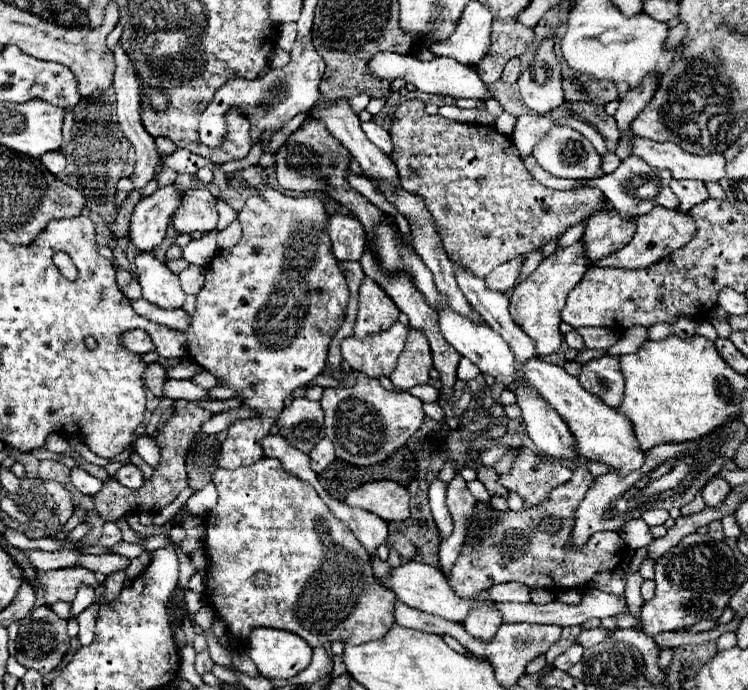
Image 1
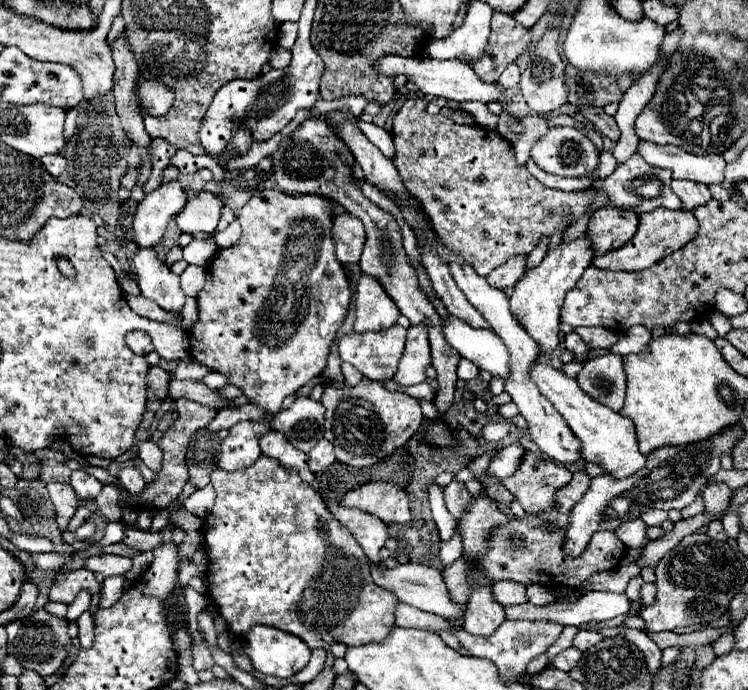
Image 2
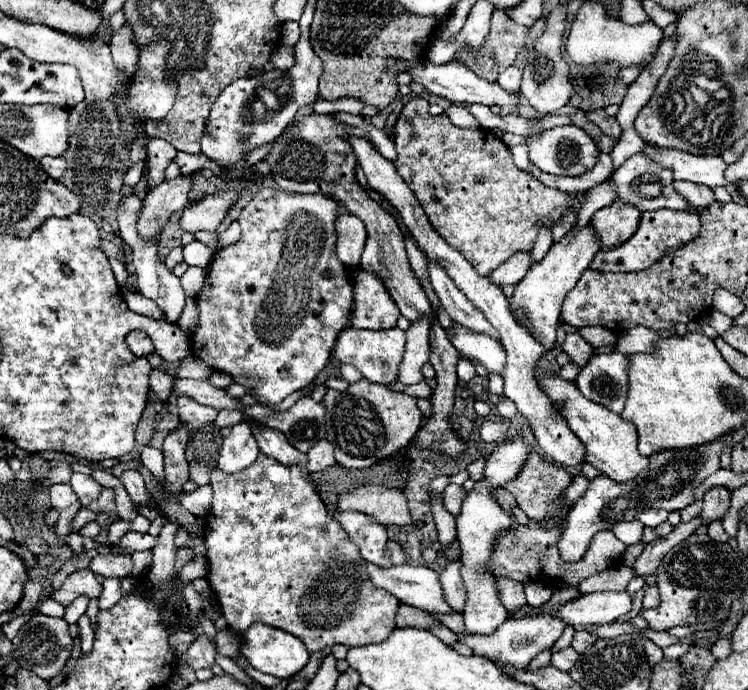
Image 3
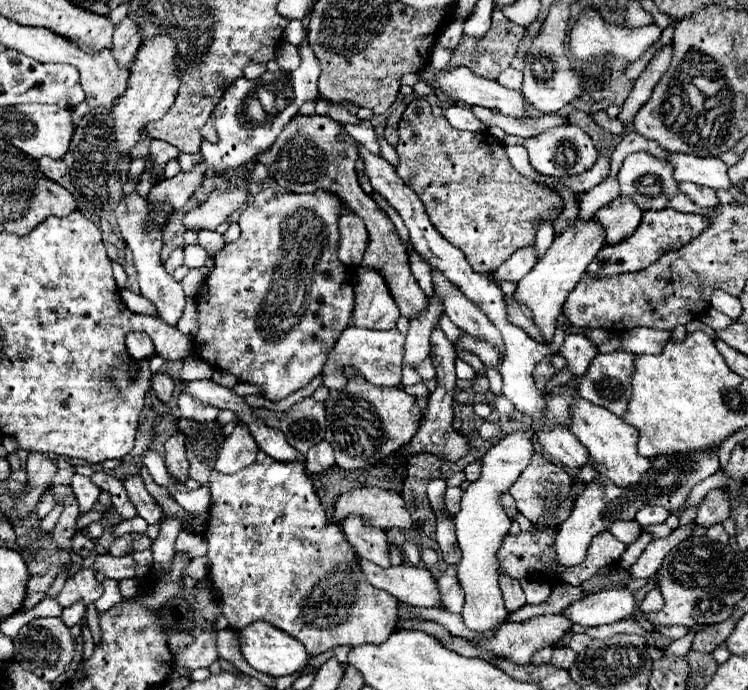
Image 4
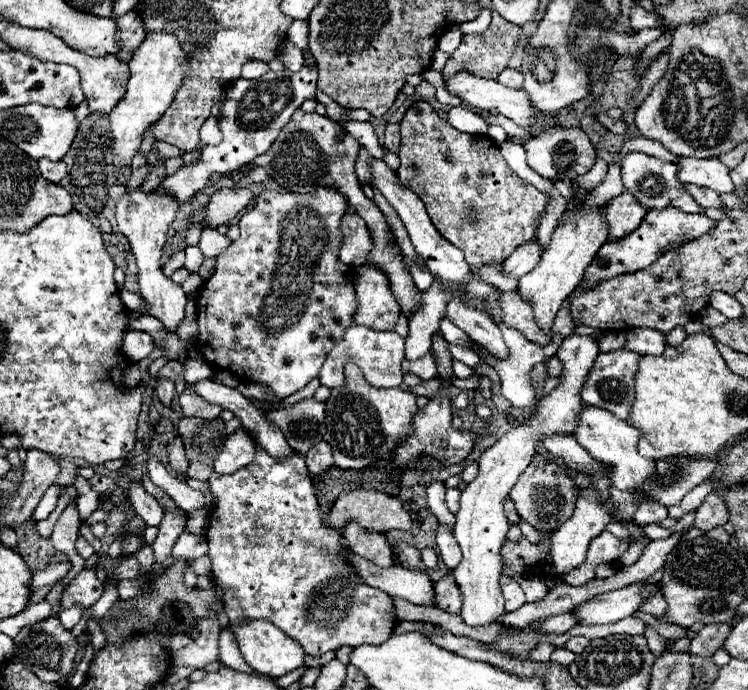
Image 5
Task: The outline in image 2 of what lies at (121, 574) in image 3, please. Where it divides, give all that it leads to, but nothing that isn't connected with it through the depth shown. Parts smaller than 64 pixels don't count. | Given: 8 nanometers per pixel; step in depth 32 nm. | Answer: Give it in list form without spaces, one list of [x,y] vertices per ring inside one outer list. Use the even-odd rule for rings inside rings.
[[[102,554],[102,556],[86,558],[84,566],[92,572],[100,572],[104,576],[114,576],[114,574],[126,574],[132,566],[132,560],[124,558],[124,556],[114,556],[114,554]]]

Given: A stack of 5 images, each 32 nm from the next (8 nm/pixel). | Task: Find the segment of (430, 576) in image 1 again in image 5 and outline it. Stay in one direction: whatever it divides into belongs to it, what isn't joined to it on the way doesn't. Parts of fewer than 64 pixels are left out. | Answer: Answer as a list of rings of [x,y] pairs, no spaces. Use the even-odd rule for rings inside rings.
[[[348,552],[348,558],[356,566],[364,582],[370,584],[372,588],[380,588],[390,596],[408,600],[418,606],[434,604],[434,582],[424,570],[410,570],[400,564],[390,568],[380,568],[354,552]]]

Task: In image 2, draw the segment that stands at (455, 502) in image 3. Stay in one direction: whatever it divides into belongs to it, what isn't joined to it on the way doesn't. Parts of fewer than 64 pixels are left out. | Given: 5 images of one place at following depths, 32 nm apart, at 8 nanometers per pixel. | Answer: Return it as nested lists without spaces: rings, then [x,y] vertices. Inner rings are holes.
[[[452,480],[444,488],[444,498],[446,498],[446,508],[450,510],[458,524],[466,512],[466,506],[468,506],[468,500],[472,498],[472,494],[466,490],[464,482]]]

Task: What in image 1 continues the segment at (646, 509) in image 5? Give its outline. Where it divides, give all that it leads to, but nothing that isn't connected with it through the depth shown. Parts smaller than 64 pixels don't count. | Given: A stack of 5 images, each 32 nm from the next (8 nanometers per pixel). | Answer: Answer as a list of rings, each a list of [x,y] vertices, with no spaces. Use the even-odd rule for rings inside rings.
[[[652,508],[644,512],[642,520],[648,524],[648,526],[658,526],[658,524],[664,524],[666,518],[669,518],[670,514],[668,510],[660,508]]]

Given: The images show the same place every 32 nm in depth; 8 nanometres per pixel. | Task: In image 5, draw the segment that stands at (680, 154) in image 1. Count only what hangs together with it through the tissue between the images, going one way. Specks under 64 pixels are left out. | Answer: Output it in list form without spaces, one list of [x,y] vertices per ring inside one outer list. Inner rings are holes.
[[[676,158],[678,178],[682,182],[690,182],[696,186],[712,188],[714,192],[732,192],[732,180],[728,176],[728,168],[718,158],[696,160],[696,158]]]

